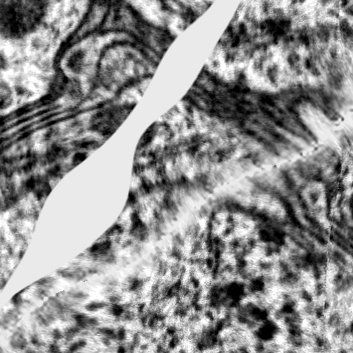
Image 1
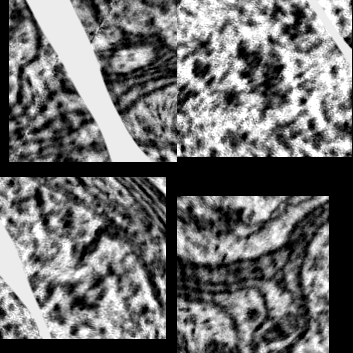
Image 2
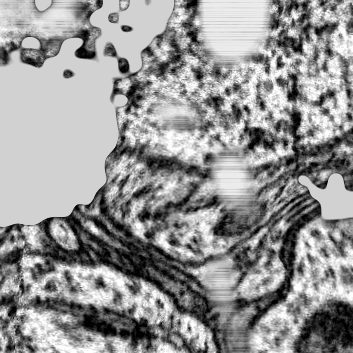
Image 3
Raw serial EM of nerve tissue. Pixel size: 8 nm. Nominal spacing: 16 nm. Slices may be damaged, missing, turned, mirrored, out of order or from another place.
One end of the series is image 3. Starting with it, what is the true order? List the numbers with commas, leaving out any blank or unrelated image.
3, 1, 2

